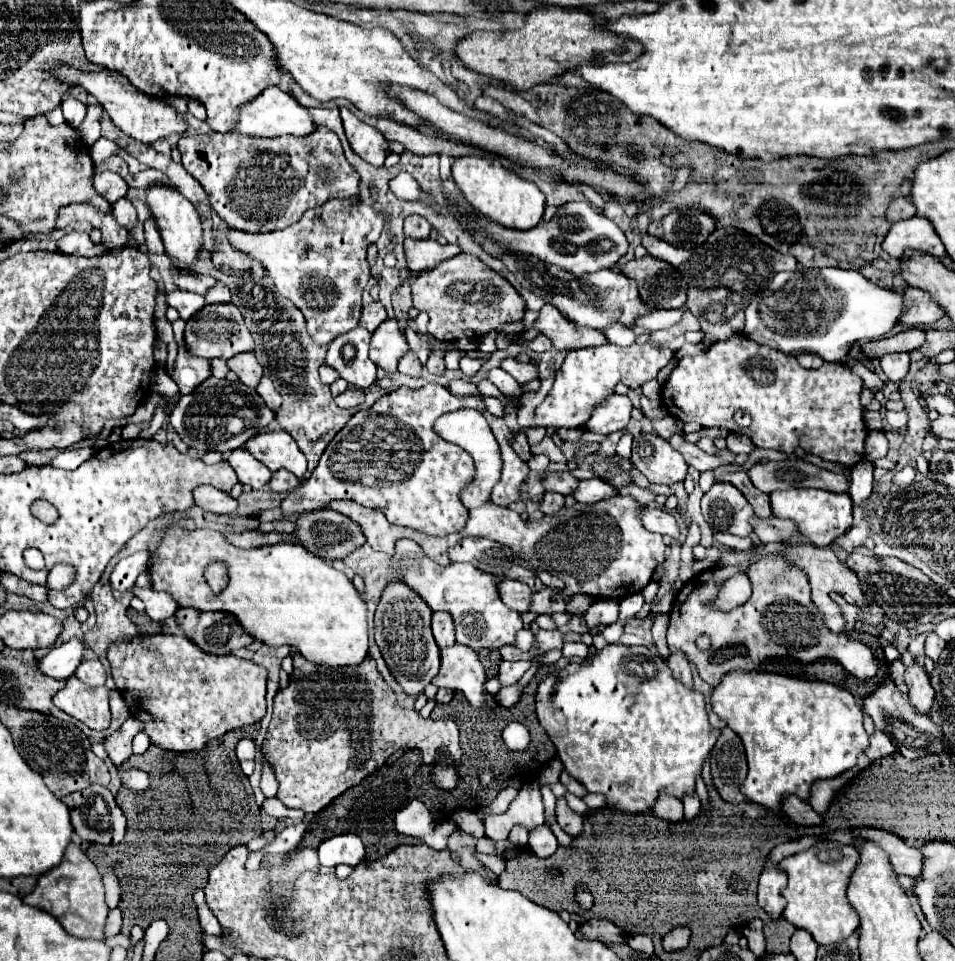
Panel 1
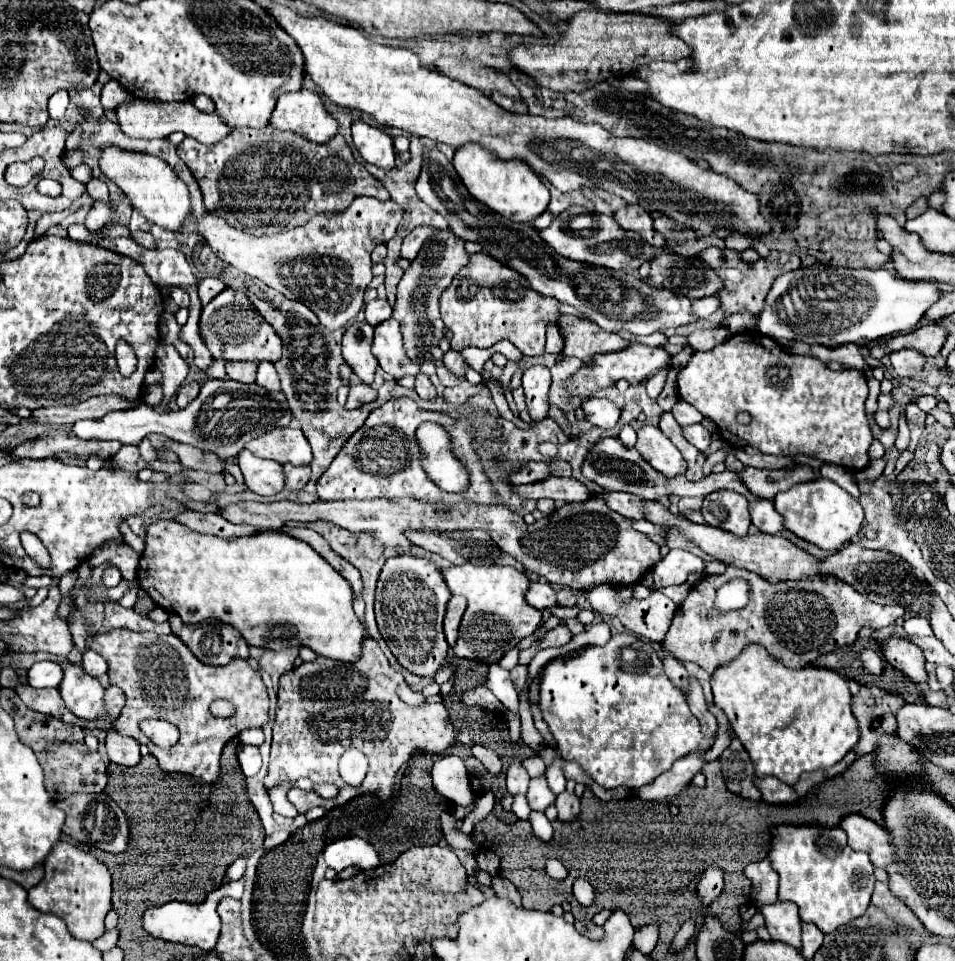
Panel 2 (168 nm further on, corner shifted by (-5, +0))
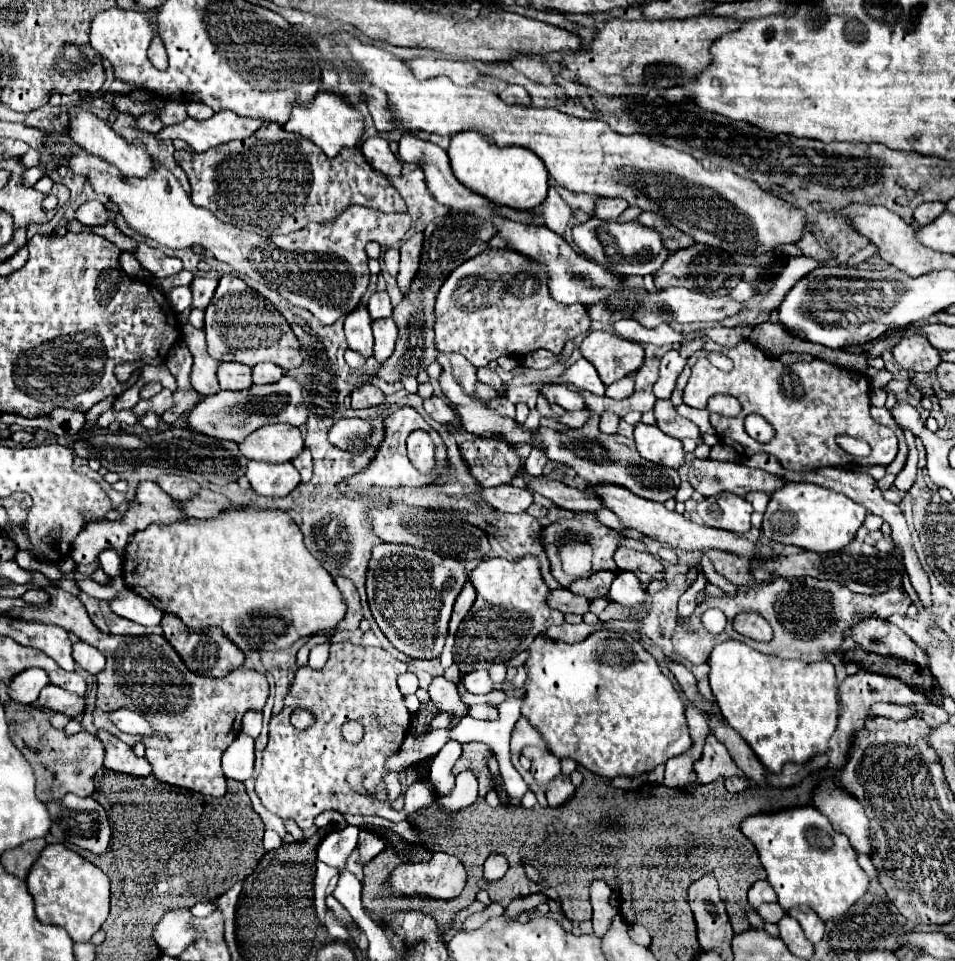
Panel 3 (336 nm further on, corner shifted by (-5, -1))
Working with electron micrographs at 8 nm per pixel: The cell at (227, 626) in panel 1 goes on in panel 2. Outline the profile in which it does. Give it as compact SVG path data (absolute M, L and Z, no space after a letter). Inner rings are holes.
M169 614L169 626L183 644L209 666L225 666L233 658L249 658L249 646L245 638L225 622L185 624L177 614Z

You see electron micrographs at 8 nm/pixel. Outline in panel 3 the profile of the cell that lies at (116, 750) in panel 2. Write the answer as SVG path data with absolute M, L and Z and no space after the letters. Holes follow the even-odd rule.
M99 731L99 739L105 747L105 767L127 773L127 775L137 775L145 777L151 773L151 765L147 763L145 757L137 757L129 745L119 741L115 735L107 731Z

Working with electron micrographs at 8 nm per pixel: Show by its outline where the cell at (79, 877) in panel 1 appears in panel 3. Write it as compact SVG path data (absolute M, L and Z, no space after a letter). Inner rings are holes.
M47 845L27 877L29 893L35 901L35 915L41 923L61 925L73 941L89 941L109 915L109 879L107 875L67 849L65 845Z

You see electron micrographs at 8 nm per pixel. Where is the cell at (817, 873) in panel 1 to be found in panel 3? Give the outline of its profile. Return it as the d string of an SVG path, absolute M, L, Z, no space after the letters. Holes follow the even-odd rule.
M795 807L779 813L761 813L743 821L741 831L759 849L767 881L789 913L793 907L813 909L821 921L841 919L869 889L869 877L857 863L849 839L837 833L827 817L815 807Z

